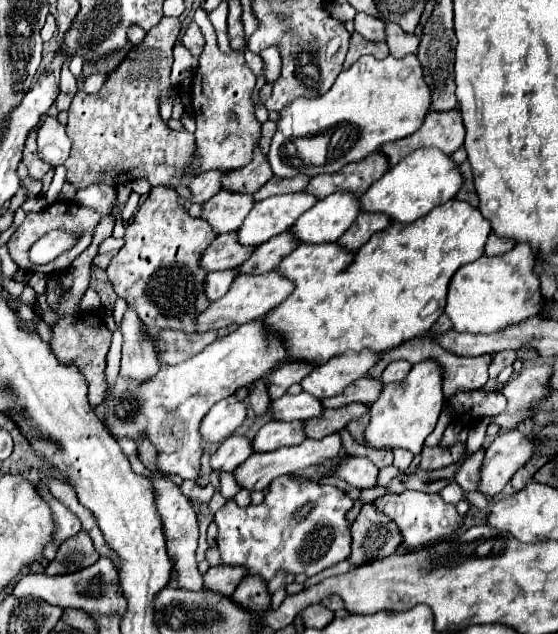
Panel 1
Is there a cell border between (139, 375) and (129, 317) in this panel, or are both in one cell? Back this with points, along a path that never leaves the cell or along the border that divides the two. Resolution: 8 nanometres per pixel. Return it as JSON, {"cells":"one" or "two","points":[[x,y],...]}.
{"cells":"one","points":[[135,346]]}

